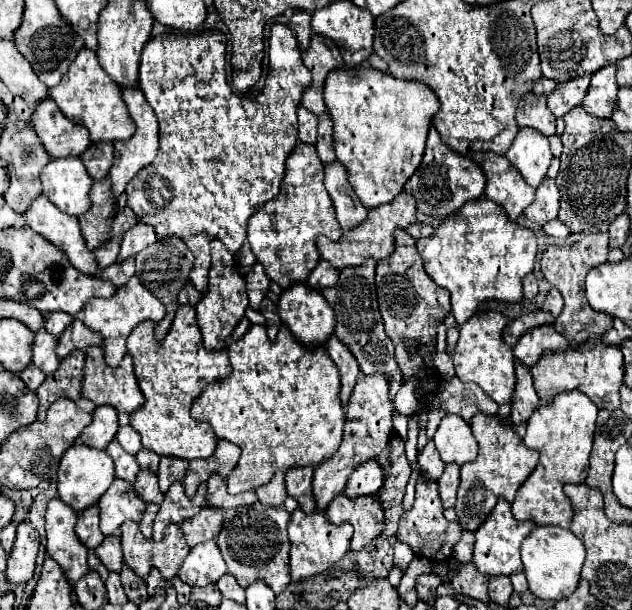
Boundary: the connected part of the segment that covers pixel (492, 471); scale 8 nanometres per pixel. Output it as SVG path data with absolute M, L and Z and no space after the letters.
M476 413L470 419L472 433L478 441L478 457L470 463L464 463L460 469L460 489L458 489L458 521L466 529L476 529L488 517L488 513L494 509L498 497L504 497L506 501L512 501L520 483L532 473L532 469L538 465L538 451L524 445L522 437L518 437L514 423L508 419L502 419L498 415L484 415Z

